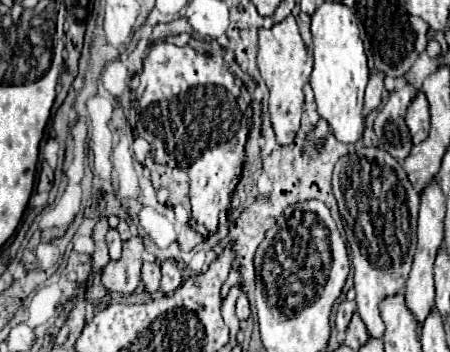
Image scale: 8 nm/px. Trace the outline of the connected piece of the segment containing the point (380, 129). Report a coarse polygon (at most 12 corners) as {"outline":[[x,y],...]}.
{"outline":[[411,83],[393,91],[375,119],[381,147],[399,163],[413,143],[405,111],[417,95]]}

